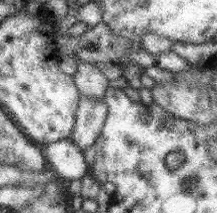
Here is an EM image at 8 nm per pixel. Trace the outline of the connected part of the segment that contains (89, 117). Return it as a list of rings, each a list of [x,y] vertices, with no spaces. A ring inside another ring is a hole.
[[[79,95],[75,122],[69,138],[72,139],[74,145],[78,145],[81,152],[96,141],[106,119],[106,114],[104,99],[92,99],[92,97]]]

